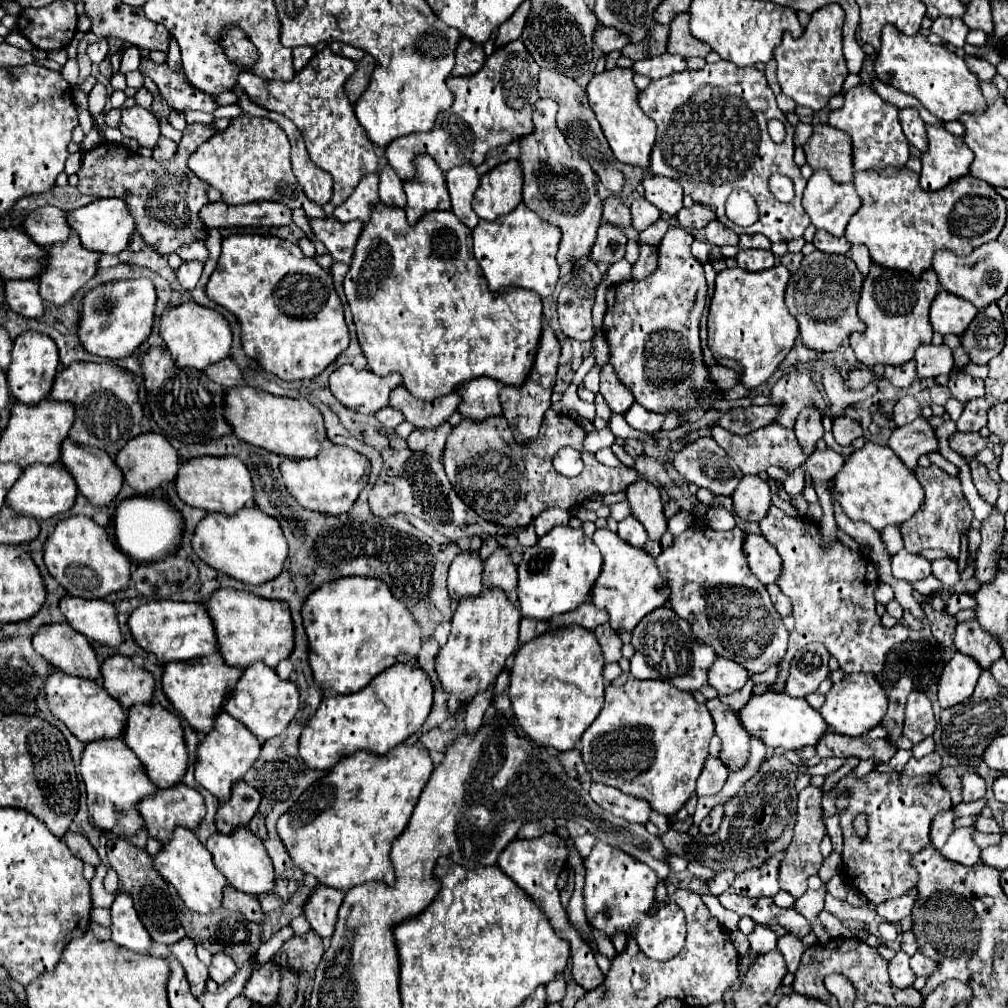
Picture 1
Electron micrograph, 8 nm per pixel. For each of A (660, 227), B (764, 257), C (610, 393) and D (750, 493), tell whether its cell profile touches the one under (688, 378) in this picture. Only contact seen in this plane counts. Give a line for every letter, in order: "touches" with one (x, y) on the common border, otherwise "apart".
A: touches (662, 235)
B: apart
C: touches (622, 383)
D: apart

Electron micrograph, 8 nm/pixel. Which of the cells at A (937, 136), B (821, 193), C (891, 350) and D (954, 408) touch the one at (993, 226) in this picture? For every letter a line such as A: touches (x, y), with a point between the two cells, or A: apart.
A: touches (941, 188)
B: touches (857, 210)
C: touches (901, 270)
D: apart

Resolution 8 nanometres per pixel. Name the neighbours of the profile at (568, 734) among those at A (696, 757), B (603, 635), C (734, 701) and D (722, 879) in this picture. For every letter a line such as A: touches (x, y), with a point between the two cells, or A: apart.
A: touches (596, 715)
B: touches (600, 647)
C: apart
D: apart

